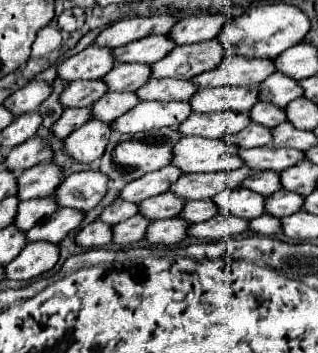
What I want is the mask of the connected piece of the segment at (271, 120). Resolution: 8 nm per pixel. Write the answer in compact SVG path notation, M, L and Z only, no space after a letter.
M255 103L255 107L251 109L249 113L251 121L253 123L259 123L259 125L265 125L265 127L277 127L279 123L283 123L287 117L285 117L285 111L281 107L275 107L271 103Z

